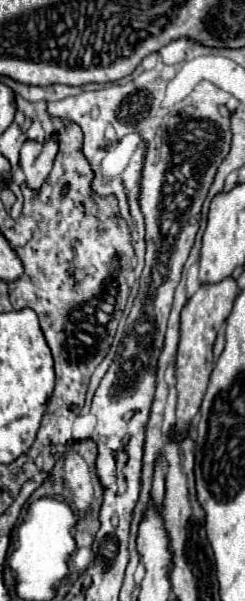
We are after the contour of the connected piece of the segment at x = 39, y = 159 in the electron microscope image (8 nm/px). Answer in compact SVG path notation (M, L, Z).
M50 139L46 143L38 141L26 141L20 149L20 167L26 175L26 185L32 191L38 191L42 183L46 181L50 169L52 169L52 159L56 155L56 141Z

